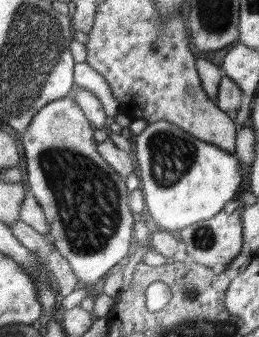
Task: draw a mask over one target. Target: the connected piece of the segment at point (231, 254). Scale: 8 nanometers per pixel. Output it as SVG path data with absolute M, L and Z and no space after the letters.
M223 210L211 219L198 221L179 230L176 235L180 244L185 246L189 260L209 268L213 268L217 264L230 265L233 259L241 253L241 247L243 247L241 215L225 213Z

